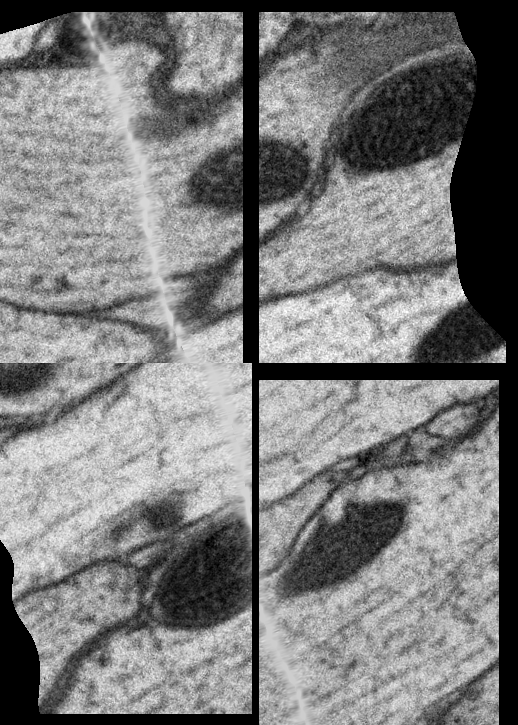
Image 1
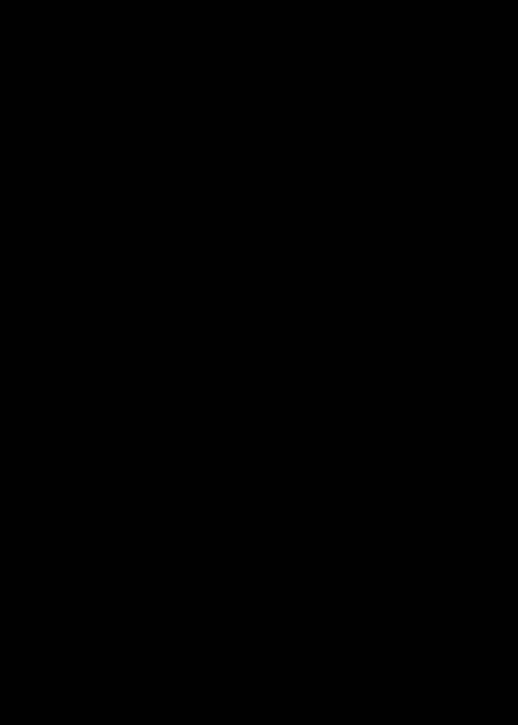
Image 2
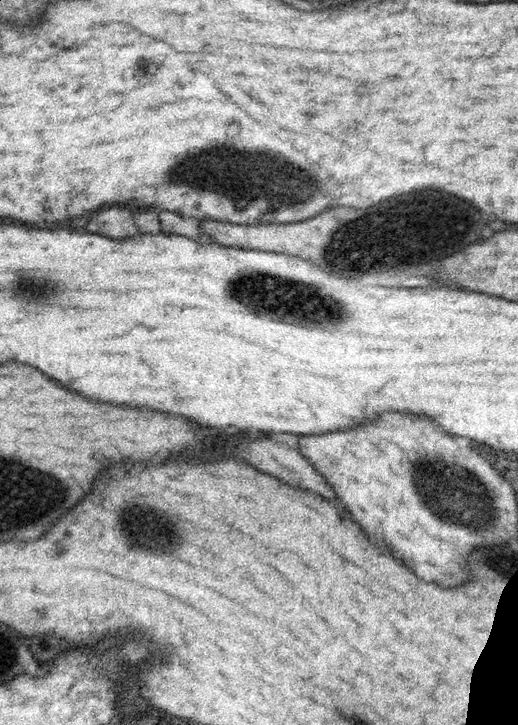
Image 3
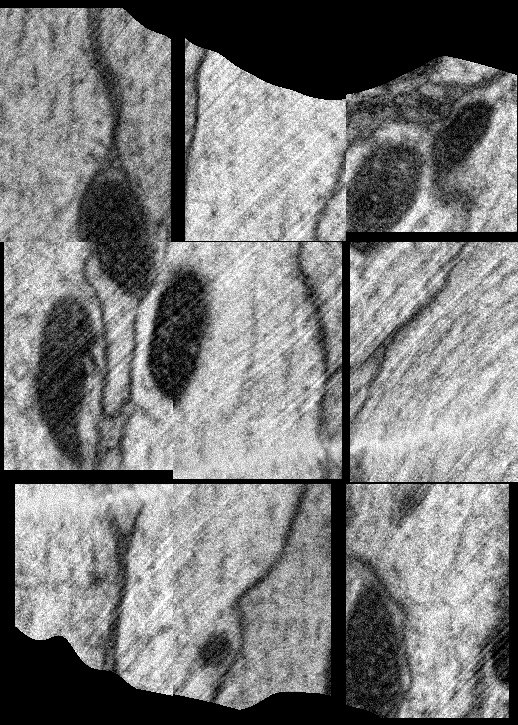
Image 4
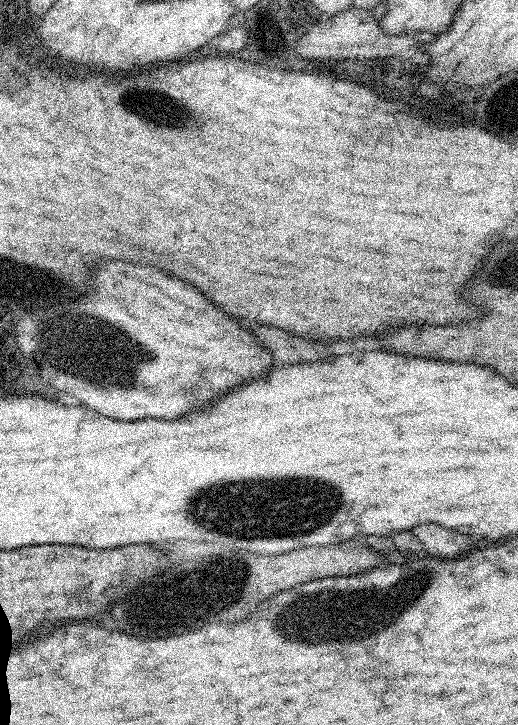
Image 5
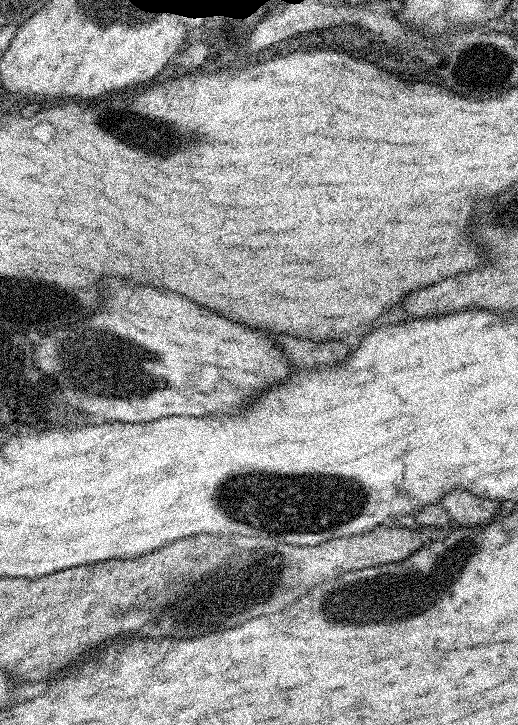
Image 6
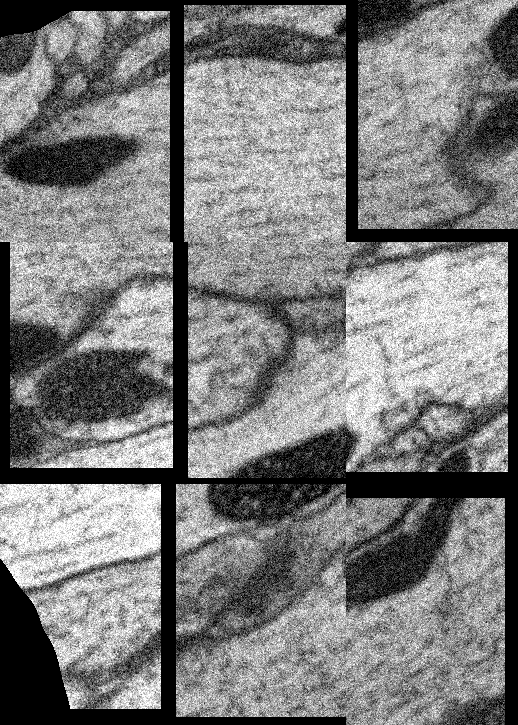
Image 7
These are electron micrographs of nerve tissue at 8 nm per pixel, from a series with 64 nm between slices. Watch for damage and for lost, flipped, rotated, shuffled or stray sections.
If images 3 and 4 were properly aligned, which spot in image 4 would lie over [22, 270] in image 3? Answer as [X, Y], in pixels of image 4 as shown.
[161, 604]

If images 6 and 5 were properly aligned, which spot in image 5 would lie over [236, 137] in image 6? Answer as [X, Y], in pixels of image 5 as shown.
[264, 135]

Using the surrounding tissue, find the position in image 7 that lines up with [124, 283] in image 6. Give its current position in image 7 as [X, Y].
[93, 293]

